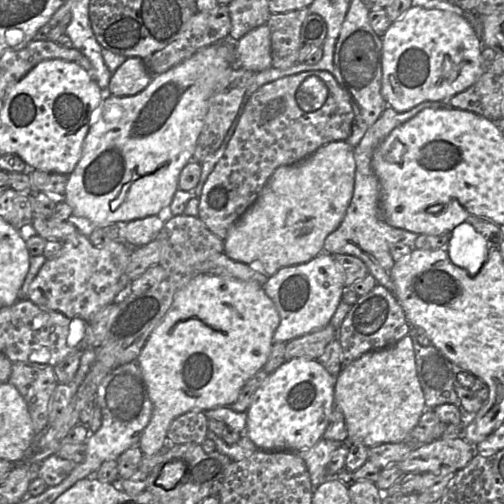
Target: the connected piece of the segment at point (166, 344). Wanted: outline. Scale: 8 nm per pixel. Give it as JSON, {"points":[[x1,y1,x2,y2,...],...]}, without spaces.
{"points":[[202,273,202,274,199,274,199,275,195,276,194,278,192,278,185,286,183,286,179,291,177,291,177,293,174,296,174,301,172,303,172,306,170,307,168,312,165,314,163,319,161,320,161,322,152,331,152,333,148,337,146,343,144,344,143,348,141,349,140,354,138,355,138,357,136,359,140,369,142,371,143,378,144,378,144,381,145,381,145,384,146,384,146,387,148,390,149,398,153,404,153,411,152,411,151,419,150,419,148,425,145,427,144,431,142,432,142,435,141,435,140,441,139,441,139,447,142,450,143,455,153,455,153,454,159,452,162,449,162,447,165,445,166,440,167,440,168,444,170,444,170,442,168,441,168,438,167,438,167,431,168,431,169,426,171,425,172,421,175,418,177,418,178,416,180,416,181,414,184,414,184,413,186,413,188,411,192,411,192,410,206,411,208,409,214,409,214,408,219,408,219,407,230,407,233,403,235,403,238,400,240,392,241,392,243,386,246,384,246,382,252,376,254,376,254,374,257,373,260,369,263,369,264,365,266,364,266,362,269,358,269,355,271,353,272,345,273,345,273,334,274,334,276,328,279,326,279,323,280,323,280,315,279,315,279,312,278,312,275,304,264,291,263,285,261,285,257,281,244,281,244,280,240,280,240,279,236,279,236,278,228,277,228,276,218,276,215,274]]}

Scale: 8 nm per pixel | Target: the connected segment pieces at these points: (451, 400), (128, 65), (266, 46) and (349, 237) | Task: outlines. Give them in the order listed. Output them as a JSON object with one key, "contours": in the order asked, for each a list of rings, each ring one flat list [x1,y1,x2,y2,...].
{"contours":[[[410,327,417,376,423,390,427,408,442,404,459,406,460,400,454,389,456,375,461,370,432,344,422,346,416,338,415,328]],[[128,57,112,73,106,93,119,97,138,94,146,88,151,77,145,60]],[[266,23,249,31,234,43,238,66,252,72,272,67,270,30]],[[425,101,410,110,397,112,387,106,378,119,365,132,360,142,354,147,355,178,354,189,351,201,346,214,337,227,325,239,323,251,329,254,349,254,360,258,368,267,369,273,376,279,378,284,394,292,394,283,391,277,391,270,395,264,390,249,397,242,408,245,411,249,415,248,415,239,418,234,392,227,383,219,380,203,380,185,375,175,371,160,376,147,391,133,393,129,411,119,418,112,425,108,453,108,447,102]]]}

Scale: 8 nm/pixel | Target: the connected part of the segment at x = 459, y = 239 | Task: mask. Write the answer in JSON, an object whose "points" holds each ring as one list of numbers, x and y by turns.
{"points":[[469,221,456,226,450,234,448,255,453,264,476,275,485,264,489,247,485,237]]}

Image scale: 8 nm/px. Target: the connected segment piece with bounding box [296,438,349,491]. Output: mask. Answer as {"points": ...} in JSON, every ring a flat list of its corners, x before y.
{"points":[[321,438,314,446,307,450,296,452,305,462,314,491,324,482,339,480,338,475,328,475,326,466,332,453,349,440,335,441]]}

